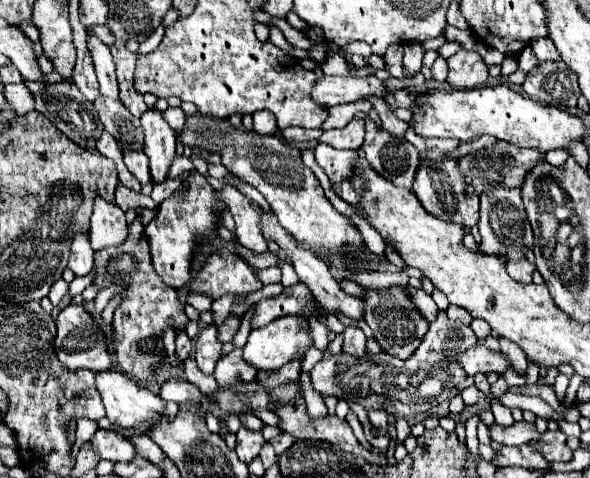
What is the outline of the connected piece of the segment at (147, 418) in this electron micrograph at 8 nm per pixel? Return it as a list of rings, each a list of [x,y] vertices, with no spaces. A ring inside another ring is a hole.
[[[108,370],[108,372],[98,372],[96,374],[96,390],[102,398],[102,404],[106,408],[106,416],[112,424],[122,426],[122,428],[134,428],[140,422],[150,422],[150,426],[156,426],[156,422],[162,420],[162,416],[174,418],[178,412],[178,406],[174,402],[168,402],[164,406],[162,398],[152,394],[150,390],[142,388],[138,382],[134,382],[132,378],[126,378],[122,372],[118,370]]]

